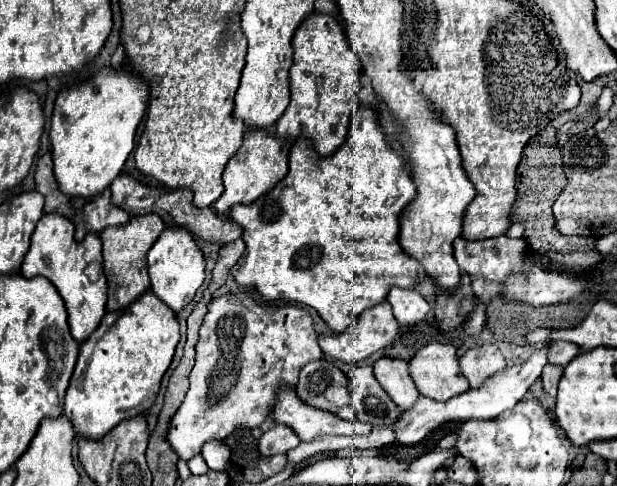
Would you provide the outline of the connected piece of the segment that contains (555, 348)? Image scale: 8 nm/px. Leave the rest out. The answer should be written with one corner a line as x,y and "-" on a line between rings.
552,342
548,362
556,364
556,366
566,366
578,352
580,352
580,348
572,342

